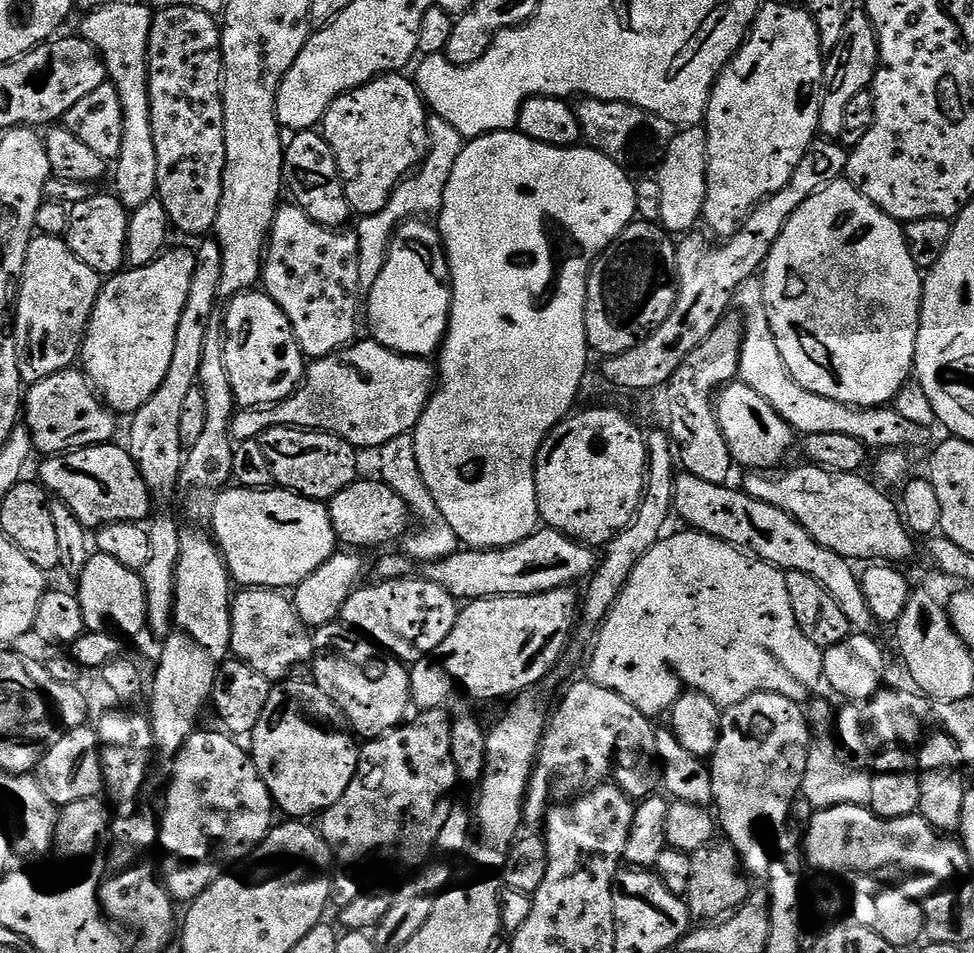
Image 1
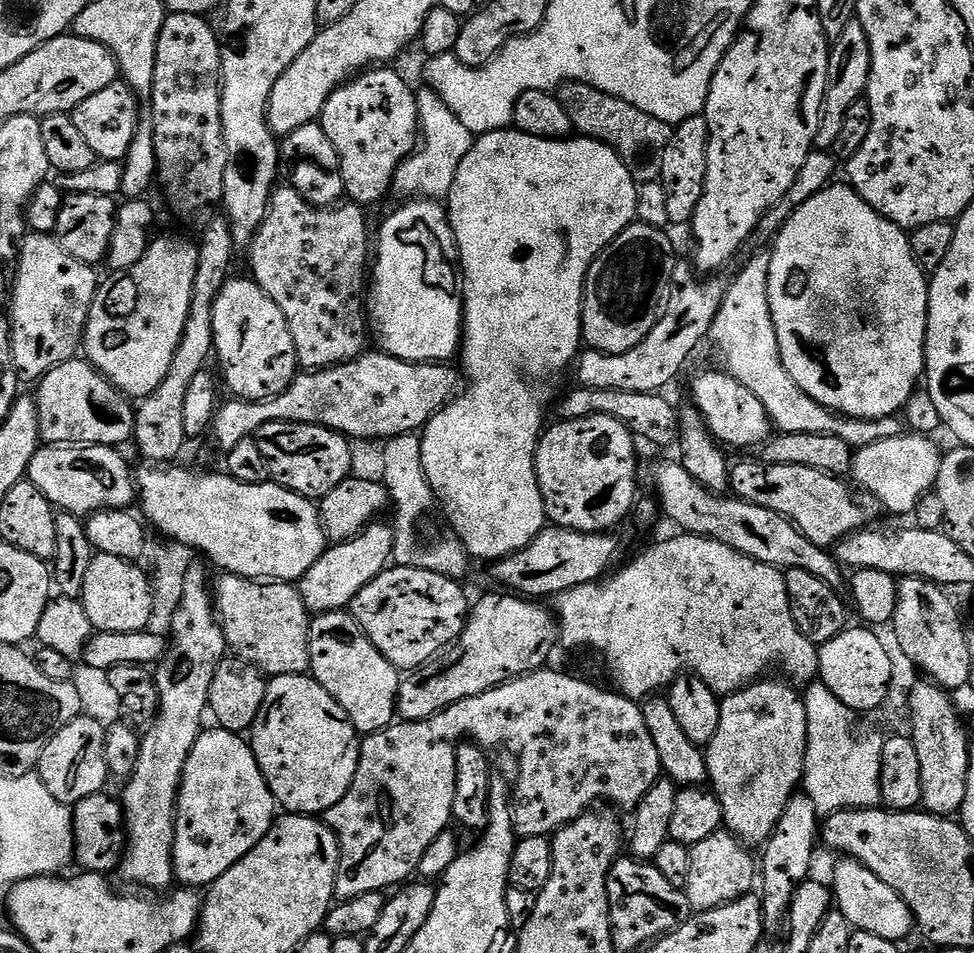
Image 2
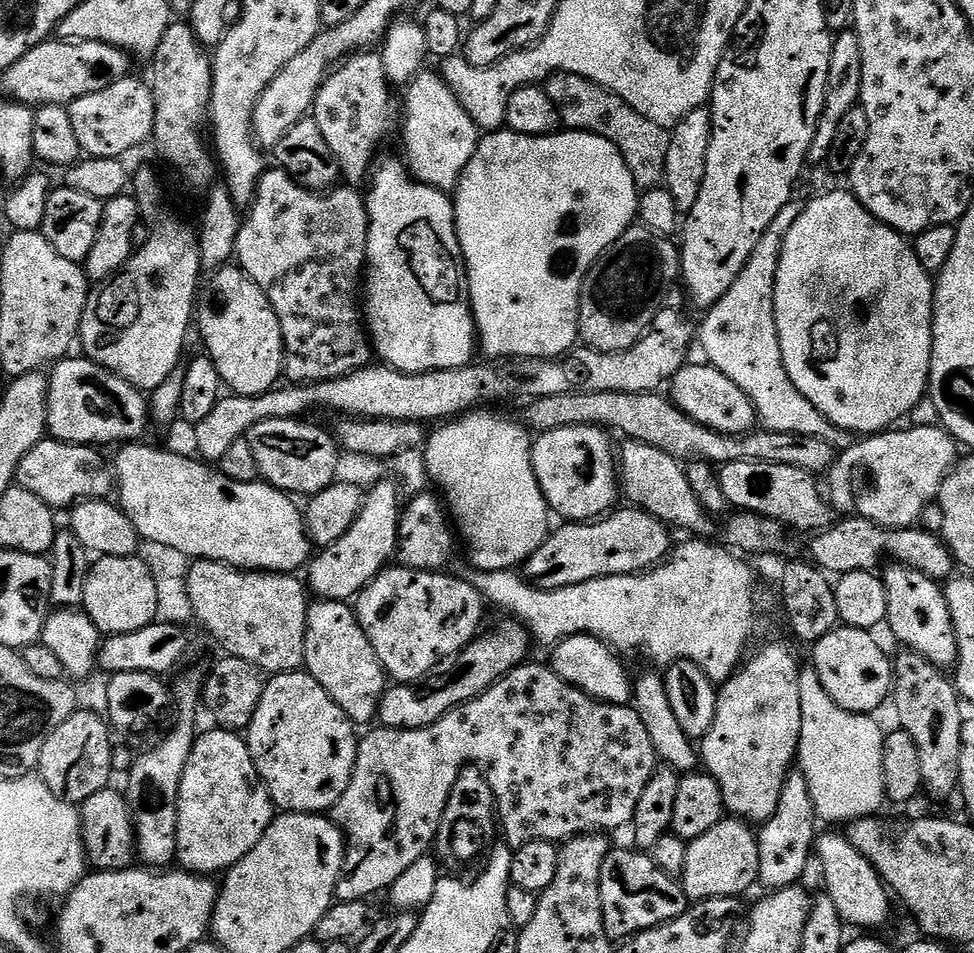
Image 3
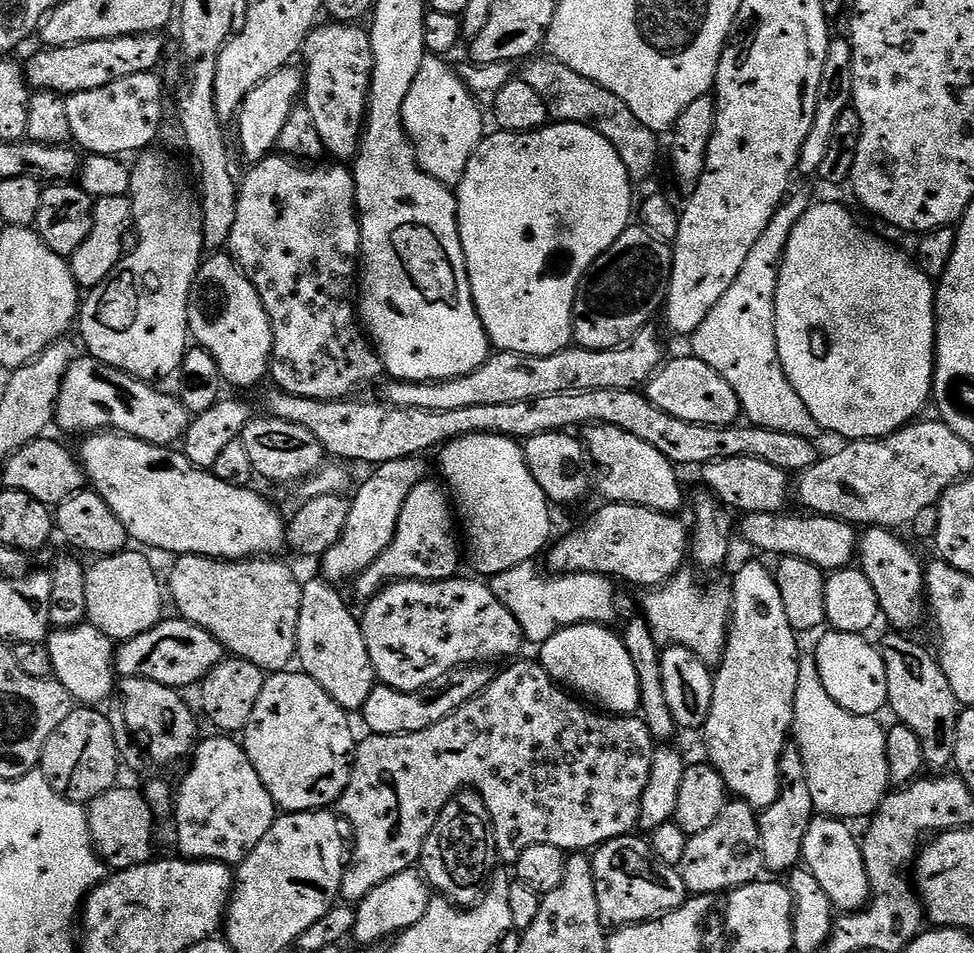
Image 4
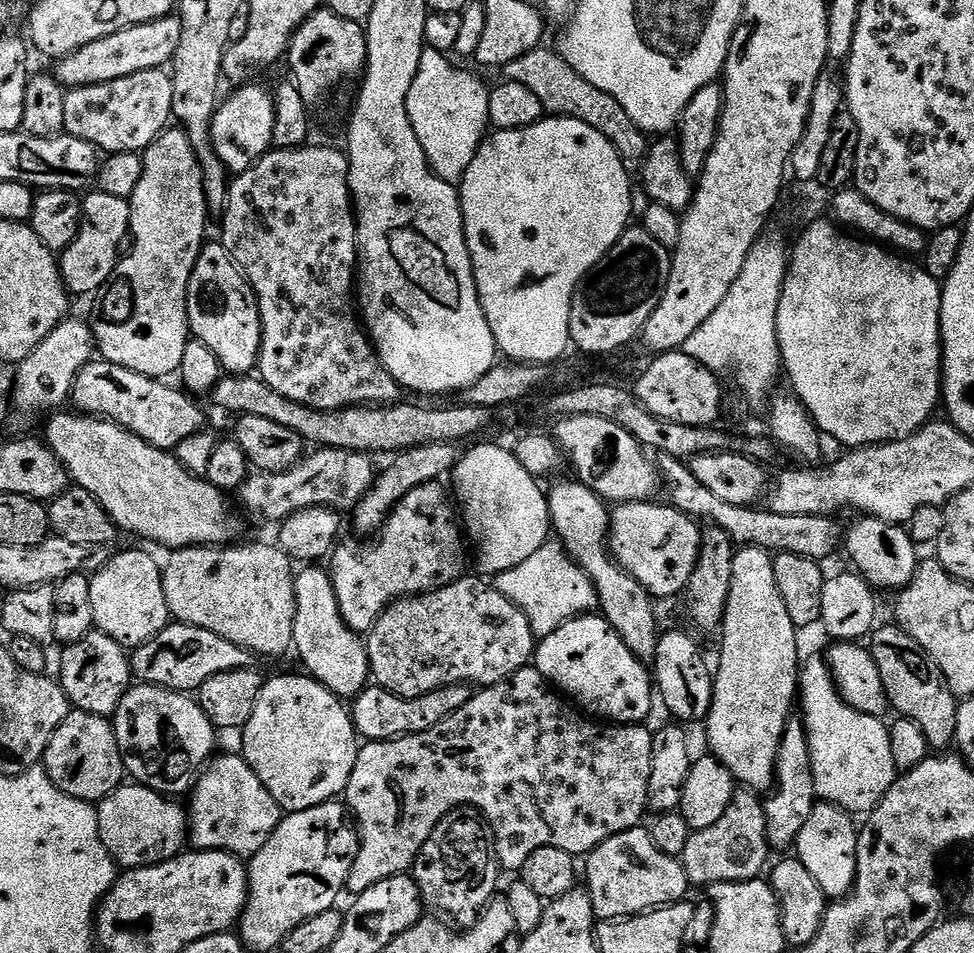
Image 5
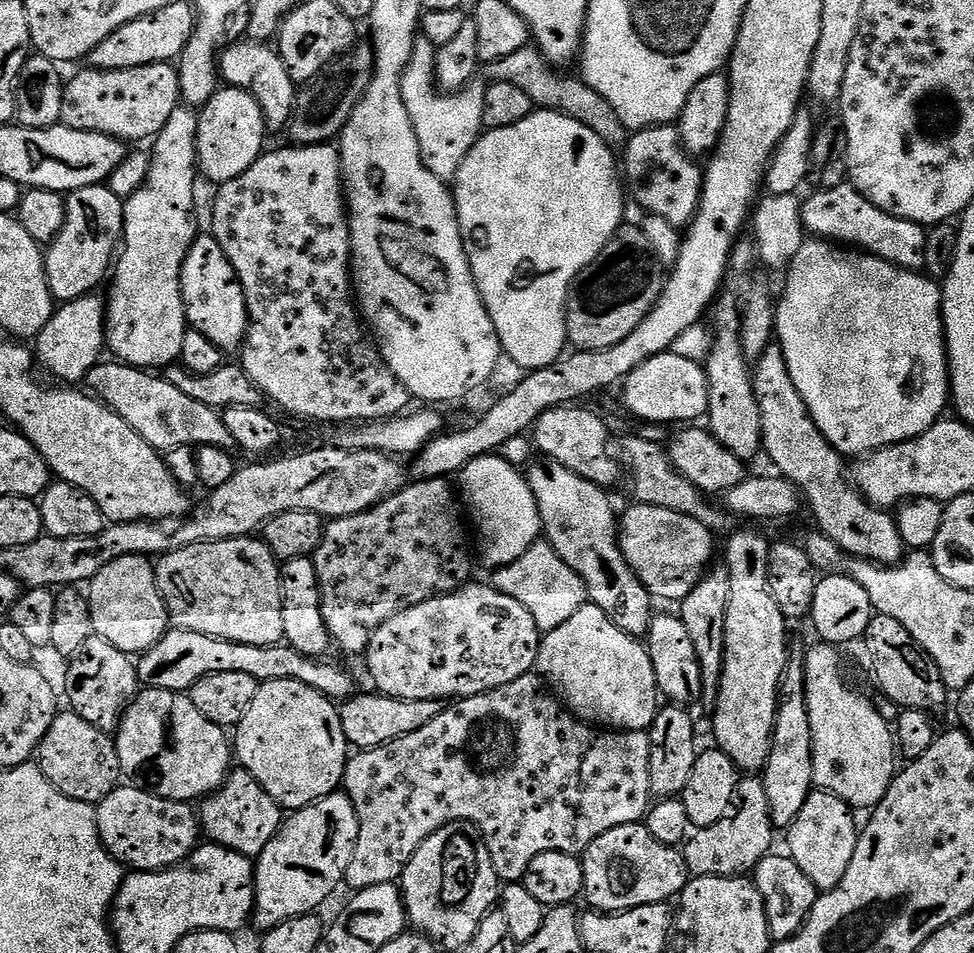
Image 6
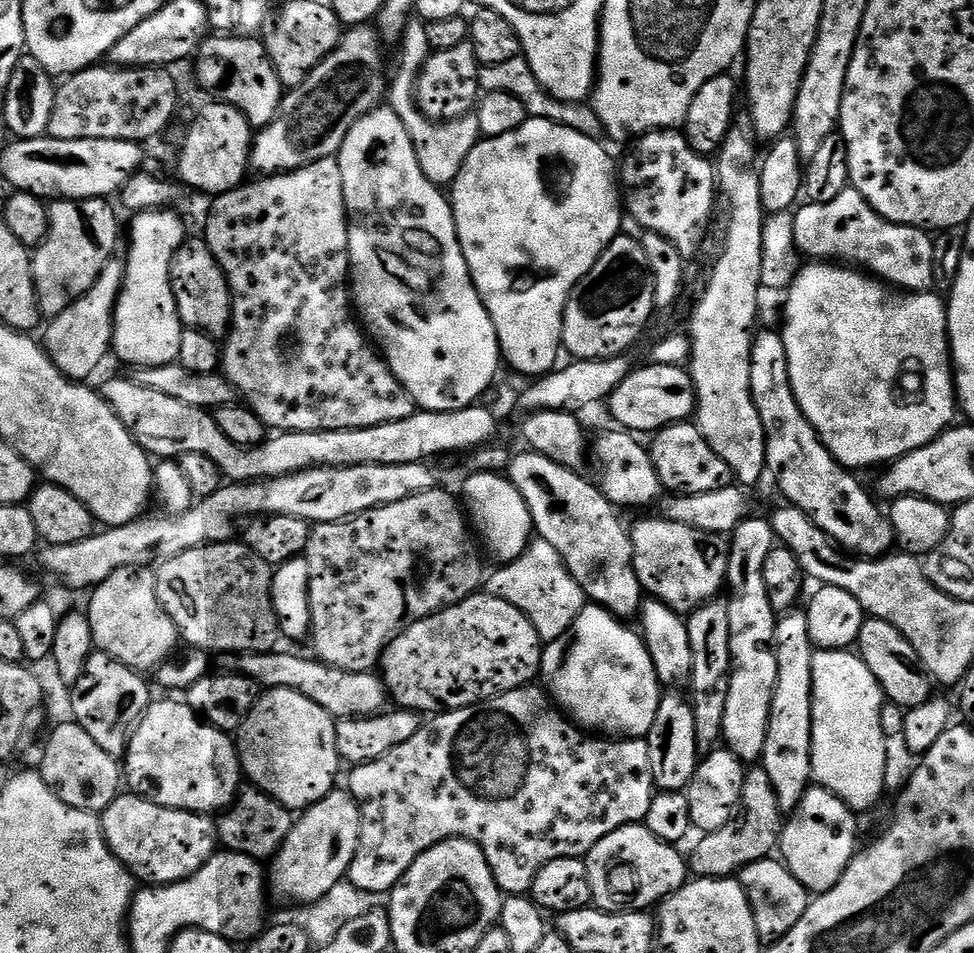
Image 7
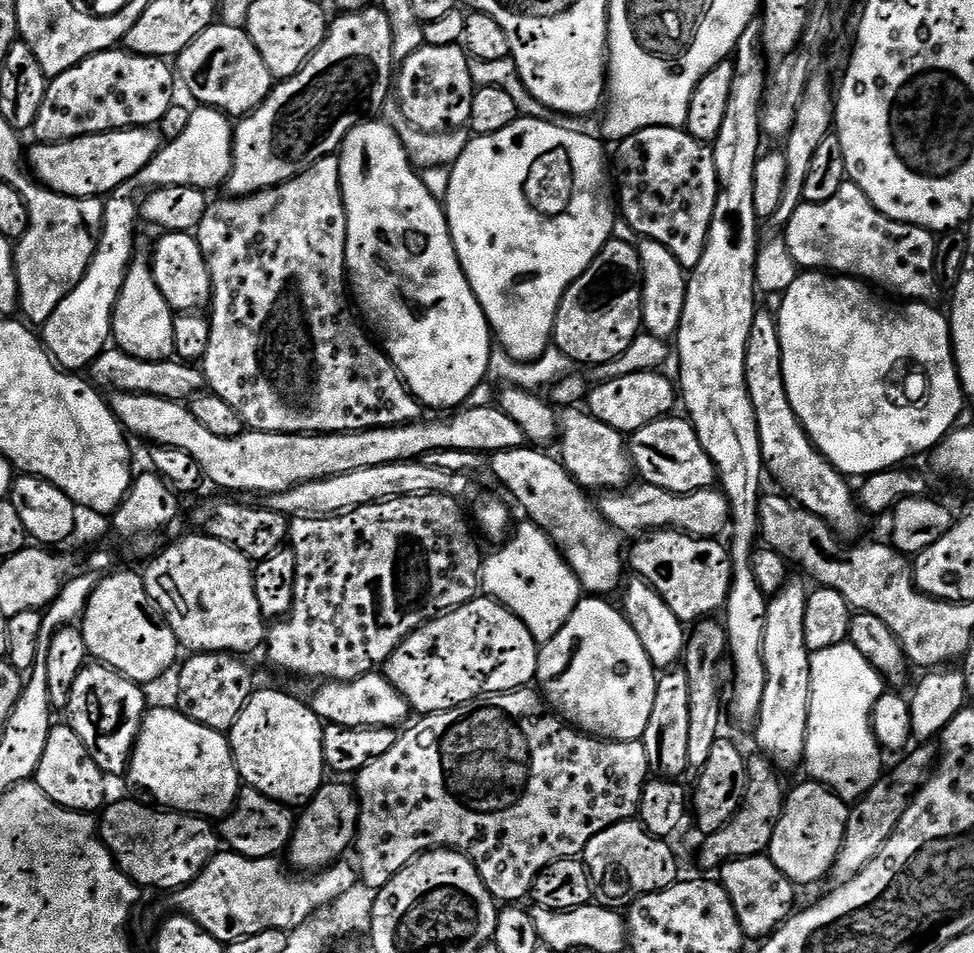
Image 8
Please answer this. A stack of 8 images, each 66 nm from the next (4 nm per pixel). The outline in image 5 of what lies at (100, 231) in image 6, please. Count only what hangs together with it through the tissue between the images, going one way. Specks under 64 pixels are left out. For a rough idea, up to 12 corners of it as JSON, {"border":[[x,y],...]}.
{"border":[[114,194],[83,197],[74,242],[58,256],[73,297],[107,284],[132,227]]}

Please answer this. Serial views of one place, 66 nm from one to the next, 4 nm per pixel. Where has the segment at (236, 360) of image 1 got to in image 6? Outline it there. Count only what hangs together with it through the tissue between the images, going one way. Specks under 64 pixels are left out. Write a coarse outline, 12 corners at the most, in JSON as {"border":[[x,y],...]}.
{"border":[[210,234],[180,275],[191,331],[225,354],[248,332],[236,271]]}

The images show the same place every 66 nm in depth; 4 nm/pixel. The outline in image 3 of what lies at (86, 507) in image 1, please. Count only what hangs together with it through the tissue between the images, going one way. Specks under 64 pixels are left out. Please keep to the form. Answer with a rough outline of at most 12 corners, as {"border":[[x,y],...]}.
{"border":[[46,438],[22,458],[19,487],[53,510],[108,498],[97,449]]}

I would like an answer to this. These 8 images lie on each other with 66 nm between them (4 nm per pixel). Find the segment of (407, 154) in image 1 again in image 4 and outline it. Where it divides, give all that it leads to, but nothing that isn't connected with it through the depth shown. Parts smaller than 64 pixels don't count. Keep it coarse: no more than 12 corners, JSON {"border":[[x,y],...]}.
{"border":[[313,28],[302,104],[325,153],[360,146],[372,85],[371,35]]}

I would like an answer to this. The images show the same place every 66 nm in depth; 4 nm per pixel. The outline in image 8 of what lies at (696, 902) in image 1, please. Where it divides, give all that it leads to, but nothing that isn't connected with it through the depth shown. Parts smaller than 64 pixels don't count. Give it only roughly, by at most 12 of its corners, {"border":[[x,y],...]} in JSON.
{"border":[[763,754],[747,757],[748,785],[722,830],[707,833],[700,864],[765,855],[786,787]]}

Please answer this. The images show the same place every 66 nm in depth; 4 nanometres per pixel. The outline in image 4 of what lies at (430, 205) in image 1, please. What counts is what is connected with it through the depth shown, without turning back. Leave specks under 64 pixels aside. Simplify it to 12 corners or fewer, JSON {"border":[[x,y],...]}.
{"border":[[425,55],[402,118],[420,169],[459,186],[486,112]]}

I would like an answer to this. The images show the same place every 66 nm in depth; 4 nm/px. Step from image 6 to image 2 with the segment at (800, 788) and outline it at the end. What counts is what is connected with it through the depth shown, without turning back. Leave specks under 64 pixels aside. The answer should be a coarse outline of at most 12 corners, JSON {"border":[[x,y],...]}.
{"border":[[802,790],[762,845],[764,930],[785,927],[822,818]]}

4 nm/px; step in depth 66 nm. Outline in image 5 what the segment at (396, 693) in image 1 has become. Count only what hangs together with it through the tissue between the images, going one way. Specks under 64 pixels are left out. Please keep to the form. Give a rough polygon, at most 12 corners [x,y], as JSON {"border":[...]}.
{"border":[[295,573],[294,652],[334,695],[370,684],[331,575]]}

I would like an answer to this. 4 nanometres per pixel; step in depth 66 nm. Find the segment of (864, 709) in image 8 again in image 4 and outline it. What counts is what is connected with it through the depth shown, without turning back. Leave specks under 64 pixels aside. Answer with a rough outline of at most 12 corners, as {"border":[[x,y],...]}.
{"border":[[801,655],[792,736],[819,815],[863,821],[890,785],[886,728]]}

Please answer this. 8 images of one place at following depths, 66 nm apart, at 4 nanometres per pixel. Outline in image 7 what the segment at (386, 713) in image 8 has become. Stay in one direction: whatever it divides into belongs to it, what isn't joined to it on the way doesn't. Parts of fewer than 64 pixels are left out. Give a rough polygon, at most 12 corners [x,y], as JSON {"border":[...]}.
{"border":[[269,650],[235,657],[261,689],[306,694],[334,718],[389,707],[372,672]]}

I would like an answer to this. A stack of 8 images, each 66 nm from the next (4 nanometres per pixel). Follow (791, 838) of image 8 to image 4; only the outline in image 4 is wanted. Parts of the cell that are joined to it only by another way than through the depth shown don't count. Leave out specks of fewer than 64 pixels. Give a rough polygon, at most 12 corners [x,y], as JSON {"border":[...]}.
{"border":[[817,815],[803,867],[833,909],[859,912],[872,895],[861,841]]}

